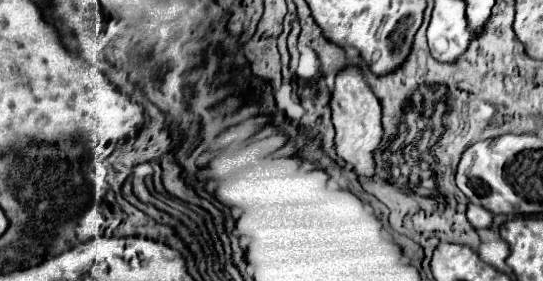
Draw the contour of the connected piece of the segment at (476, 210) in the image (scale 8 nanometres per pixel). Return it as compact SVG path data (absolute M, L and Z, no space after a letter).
M468 204L466 216L470 218L470 224L474 224L476 228L490 228L492 226L492 220L494 220L494 214L488 212L480 204Z

